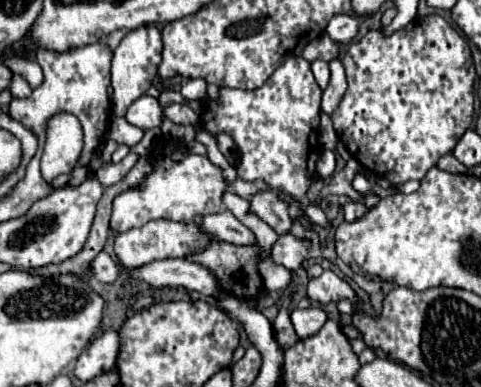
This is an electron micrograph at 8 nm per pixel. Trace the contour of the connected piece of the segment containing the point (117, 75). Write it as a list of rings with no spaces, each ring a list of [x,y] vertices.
[[[142,25],[134,31],[128,31],[126,37],[120,41],[120,45],[114,49],[114,59],[112,59],[112,109],[114,115],[124,117],[126,109],[146,93],[150,87],[152,79],[156,77],[158,63],[162,59],[162,37],[156,25]]]

